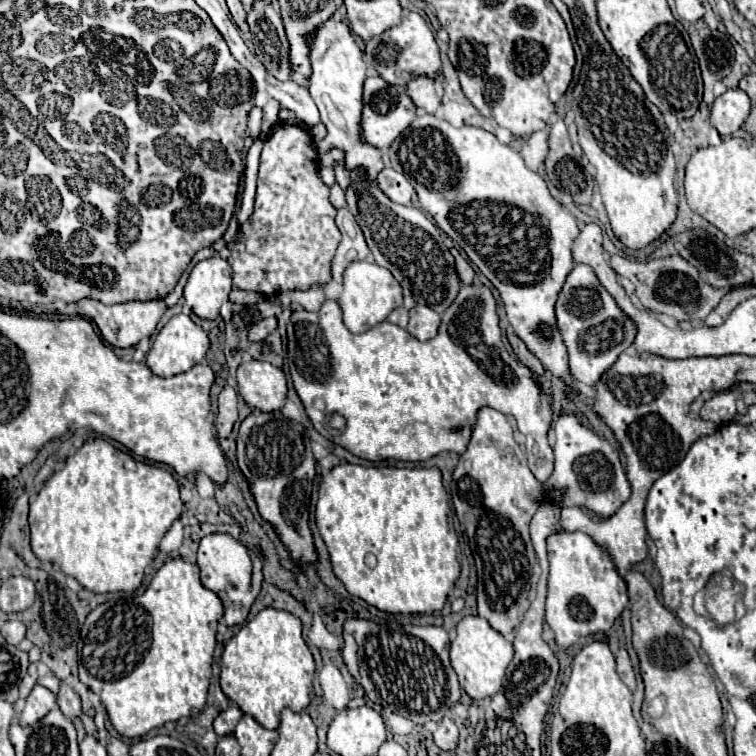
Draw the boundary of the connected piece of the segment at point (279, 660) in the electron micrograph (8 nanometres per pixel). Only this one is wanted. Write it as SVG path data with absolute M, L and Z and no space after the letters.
M263 608L253 620L241 626L223 650L221 688L225 696L267 730L277 730L283 708L301 712L309 706L315 660L301 632L303 624L293 614Z

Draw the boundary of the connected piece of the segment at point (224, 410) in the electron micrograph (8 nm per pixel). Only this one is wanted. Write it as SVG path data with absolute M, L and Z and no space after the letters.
M225 386L219 392L219 406L217 406L217 418L215 418L215 428L219 438L227 438L235 422L237 422L237 394L231 386Z

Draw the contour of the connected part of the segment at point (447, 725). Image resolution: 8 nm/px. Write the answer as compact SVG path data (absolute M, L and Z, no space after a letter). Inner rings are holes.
M443 718L433 734L435 738L435 744L445 750L445 752L453 752L457 748L457 742L459 742L459 730L455 726L455 722L451 718Z

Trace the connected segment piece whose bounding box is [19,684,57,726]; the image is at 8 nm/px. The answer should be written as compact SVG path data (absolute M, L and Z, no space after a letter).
M35 686L31 690L31 694L25 700L25 708L21 712L21 726L33 726L35 722L39 722L39 718L43 718L47 712L51 712L53 708L57 708L57 698L53 692L49 692L43 686Z

